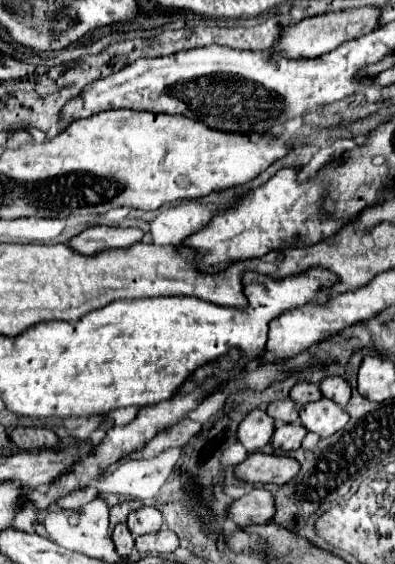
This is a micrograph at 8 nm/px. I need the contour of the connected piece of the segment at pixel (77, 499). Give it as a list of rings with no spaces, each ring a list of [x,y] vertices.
[[[87,487],[87,489],[79,489],[79,491],[67,495],[65,499],[59,499],[57,505],[63,507],[63,509],[67,509],[67,511],[77,511],[83,505],[87,505],[89,501],[93,501],[95,497],[99,497],[99,491],[95,487]]]

